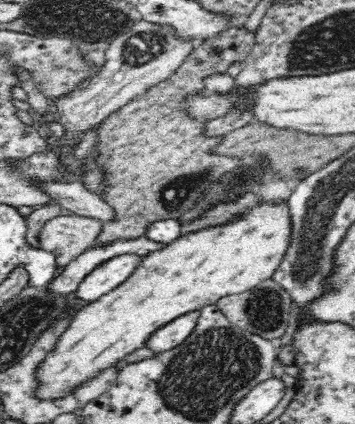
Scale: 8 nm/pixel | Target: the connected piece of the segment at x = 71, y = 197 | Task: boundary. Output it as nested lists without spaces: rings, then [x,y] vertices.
[[[82,180],[67,184],[46,184],[54,202],[75,215],[95,218],[104,223],[115,219],[114,209],[100,196],[89,191]]]

